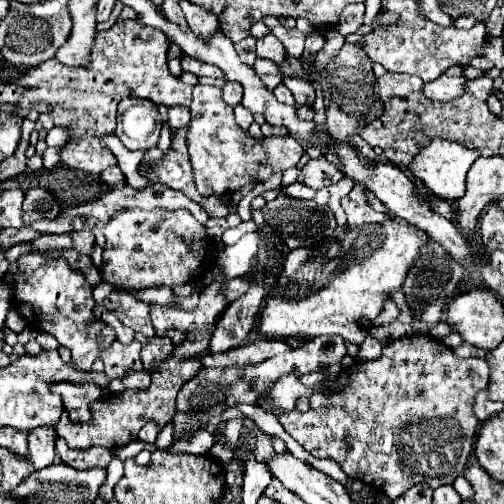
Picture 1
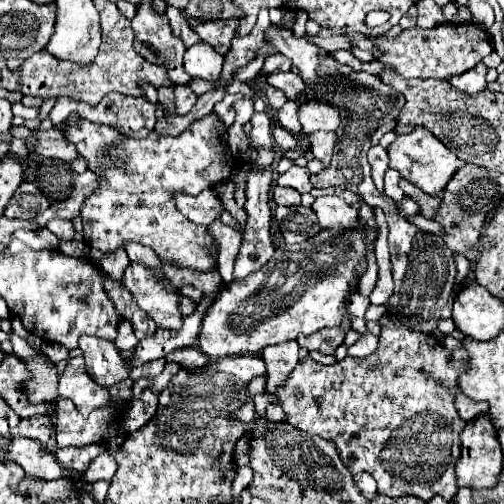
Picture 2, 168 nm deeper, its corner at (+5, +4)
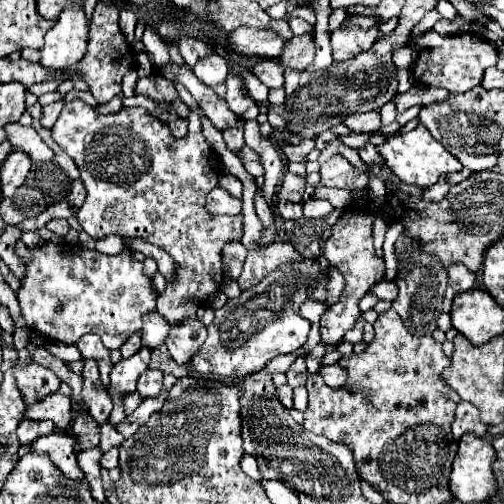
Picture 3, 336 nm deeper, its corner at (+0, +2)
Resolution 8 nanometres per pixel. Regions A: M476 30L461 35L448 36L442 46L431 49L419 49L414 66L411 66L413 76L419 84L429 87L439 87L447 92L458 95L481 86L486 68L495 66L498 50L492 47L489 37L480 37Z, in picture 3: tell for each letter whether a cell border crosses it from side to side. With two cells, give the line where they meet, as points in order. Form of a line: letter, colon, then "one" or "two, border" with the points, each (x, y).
A: one

